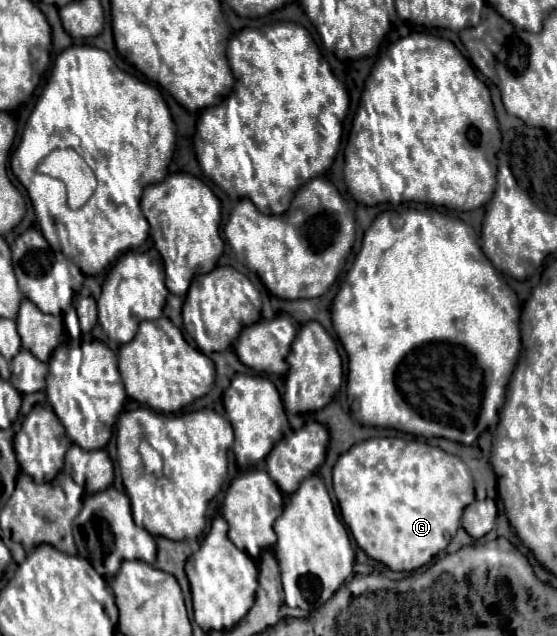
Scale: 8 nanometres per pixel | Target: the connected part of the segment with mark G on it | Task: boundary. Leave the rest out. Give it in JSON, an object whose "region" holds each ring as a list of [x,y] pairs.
{"region":[[[371,438],[371,440],[365,440],[361,444],[355,444],[349,452],[345,452],[343,456],[339,456],[337,464],[333,466],[333,492],[335,492],[335,498],[339,502],[339,508],[341,508],[341,516],[345,520],[345,524],[349,526],[355,542],[365,550],[365,554],[377,562],[383,562],[385,566],[389,566],[391,570],[395,572],[411,572],[411,570],[417,570],[425,564],[429,564],[439,552],[443,552],[447,548],[447,544],[451,542],[451,538],[455,536],[457,528],[459,528],[459,520],[461,520],[461,514],[463,510],[475,500],[475,490],[473,490],[473,478],[467,470],[467,466],[463,464],[461,458],[453,456],[453,454],[447,454],[443,452],[441,448],[435,448],[435,446],[429,446],[428,443],[421,440],[408,440],[404,438]]]}

